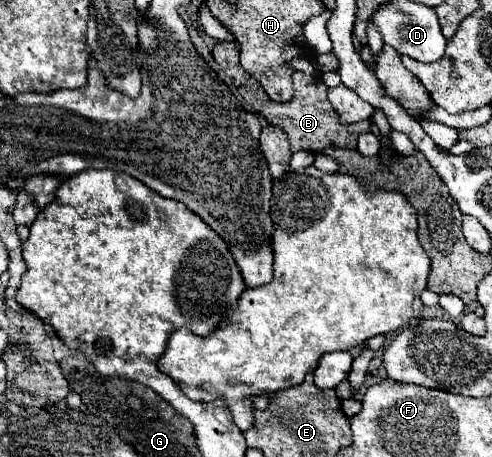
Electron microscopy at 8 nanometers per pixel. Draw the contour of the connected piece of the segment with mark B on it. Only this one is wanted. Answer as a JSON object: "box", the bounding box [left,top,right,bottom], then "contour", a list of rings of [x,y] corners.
{"box":[212,42,370,152],"contour":[[[218,42],[212,50],[212,56],[216,60],[216,64],[226,72],[228,78],[232,78],[232,82],[236,84],[240,96],[260,114],[268,120],[270,126],[276,126],[280,130],[286,132],[288,140],[290,140],[290,150],[298,152],[298,150],[306,150],[306,152],[316,152],[322,150],[326,146],[334,146],[334,148],[356,148],[356,138],[358,134],[364,134],[370,130],[370,120],[364,122],[356,122],[352,126],[342,126],[340,118],[336,118],[336,112],[332,112],[332,106],[328,106],[328,86],[322,82],[320,76],[308,76],[304,72],[294,72],[292,80],[294,80],[294,98],[292,102],[286,104],[278,104],[272,102],[268,98],[268,94],[264,94],[264,88],[256,82],[256,78],[252,78],[242,66],[240,66],[240,58],[238,58],[238,46],[234,42]]]}

